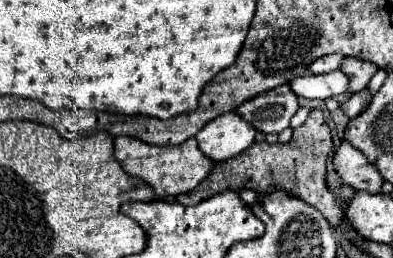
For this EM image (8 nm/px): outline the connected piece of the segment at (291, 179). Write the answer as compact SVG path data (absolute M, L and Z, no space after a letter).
M313 109L311 115L307 117L307 121L299 129L293 131L293 137L287 145L267 143L267 141L249 145L237 157L215 163L211 173L197 187L191 193L179 195L177 201L181 201L181 205L197 205L225 189L233 189L233 191L253 189L257 193L283 189L283 191L289 191L295 197L303 199L305 203L317 207L331 223L341 227L341 223L343 223L341 207L335 203L335 197L331 195L331 191L327 189L327 183L325 183L325 161L327 161L327 155L331 149L333 149L331 129L323 117L323 111Z

